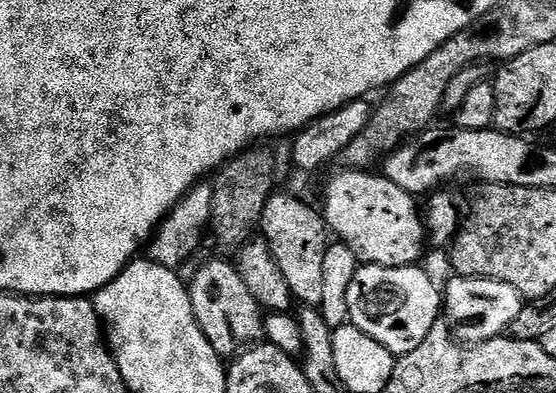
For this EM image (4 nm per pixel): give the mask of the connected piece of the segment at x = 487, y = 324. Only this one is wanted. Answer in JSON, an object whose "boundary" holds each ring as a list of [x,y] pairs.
{"boundary":[[[450,276],[449,286],[443,289],[443,313],[447,318],[451,332],[458,341],[467,345],[477,345],[481,341],[490,341],[493,337],[500,337],[508,330],[509,325],[519,315],[523,299],[511,283],[503,283],[486,277]]]}

